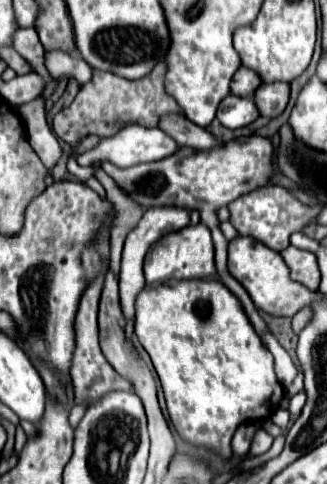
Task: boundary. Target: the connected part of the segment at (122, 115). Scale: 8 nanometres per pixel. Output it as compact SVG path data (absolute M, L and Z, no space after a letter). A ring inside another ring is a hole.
M158 62L158 66L154 66L154 70L140 80L126 80L110 72L94 70L94 78L88 84L80 86L74 102L66 110L54 116L54 132L58 134L58 138L76 146L76 142L86 134L114 136L118 130L130 124L154 128L158 126L164 114L184 116L178 102L174 102L174 98L166 94L164 74L166 74L166 62Z

